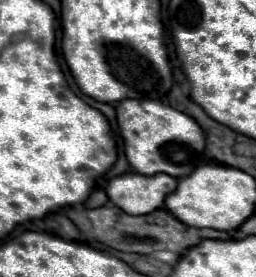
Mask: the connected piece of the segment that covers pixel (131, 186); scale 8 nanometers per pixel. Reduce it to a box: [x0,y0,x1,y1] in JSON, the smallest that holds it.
[106,172,178,214]

